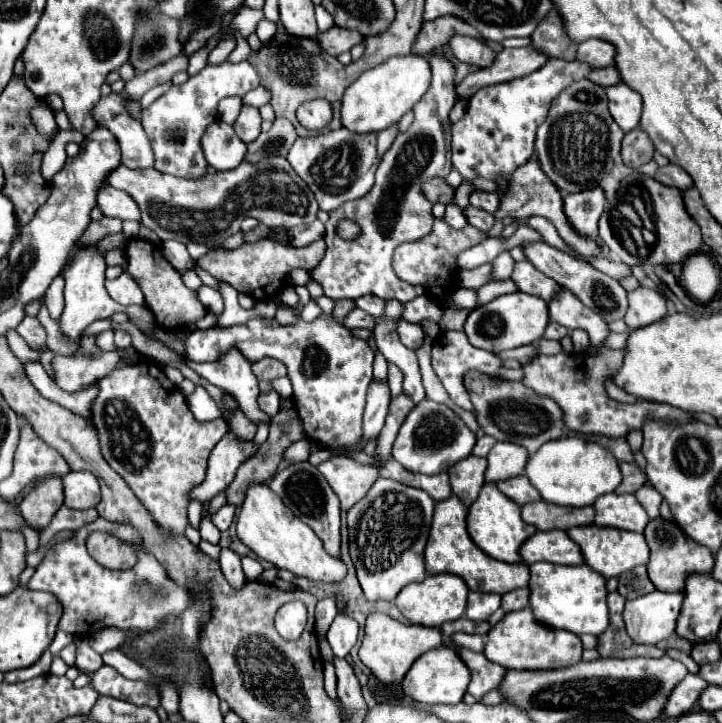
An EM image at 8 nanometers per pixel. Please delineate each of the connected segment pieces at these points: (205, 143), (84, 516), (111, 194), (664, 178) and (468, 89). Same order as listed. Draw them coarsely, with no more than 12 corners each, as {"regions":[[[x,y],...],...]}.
{"regions":[[[213,121],[201,137],[207,163],[235,169],[247,145],[233,127]],[[61,507],[39,535],[45,545],[55,533],[77,531],[99,517],[97,509]],[[103,187],[97,205],[107,217],[139,221],[131,195]],[[677,165],[659,167],[657,181],[669,187],[693,187],[691,177]],[[531,47],[501,49],[491,67],[457,85],[459,99],[481,87],[525,77],[547,53]]]}

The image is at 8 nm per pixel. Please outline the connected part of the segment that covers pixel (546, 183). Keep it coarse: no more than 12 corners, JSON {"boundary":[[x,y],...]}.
{"boundary":[[533,155],[509,181],[497,219],[543,215],[583,259],[603,253],[579,237],[563,213],[563,197]]}

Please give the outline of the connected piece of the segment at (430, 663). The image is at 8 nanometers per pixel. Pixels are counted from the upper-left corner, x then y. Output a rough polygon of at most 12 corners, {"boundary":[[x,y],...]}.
{"boundary":[[453,647],[423,653],[403,679],[421,705],[461,703],[471,671]]}

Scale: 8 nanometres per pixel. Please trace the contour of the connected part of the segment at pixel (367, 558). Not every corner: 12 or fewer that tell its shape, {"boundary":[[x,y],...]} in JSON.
{"boundary":[[379,477],[347,511],[369,601],[427,577],[435,501]]}

